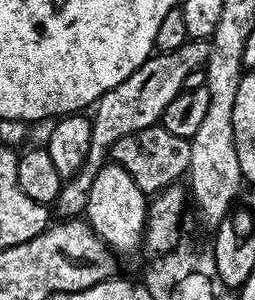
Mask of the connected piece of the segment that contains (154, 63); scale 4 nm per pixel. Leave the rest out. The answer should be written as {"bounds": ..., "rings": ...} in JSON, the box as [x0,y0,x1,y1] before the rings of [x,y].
{"bounds":[54,39,209,219],"rings":[[[189,39],[185,45],[169,53],[157,52],[142,62],[129,77],[122,79],[118,87],[106,91],[94,106],[90,120],[90,151],[86,155],[86,163],[74,176],[67,178],[60,186],[60,194],[54,202],[54,209],[64,219],[76,219],[83,214],[86,203],[90,199],[90,186],[94,183],[94,175],[109,160],[114,143],[122,139],[122,135],[142,131],[146,127],[157,124],[163,118],[166,107],[170,107],[170,99],[174,99],[184,90],[186,75],[195,69],[203,69],[208,63],[209,42],[204,39]]]}

